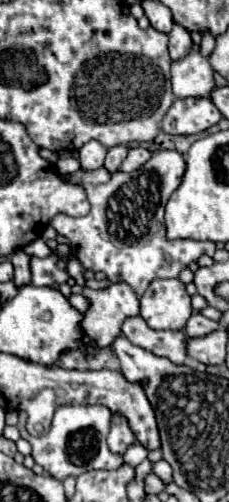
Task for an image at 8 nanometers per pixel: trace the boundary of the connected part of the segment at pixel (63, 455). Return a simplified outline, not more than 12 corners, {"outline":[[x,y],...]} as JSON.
{"outline":[[61,406],[43,436],[29,436],[33,460],[63,480],[115,470],[105,406]]}

